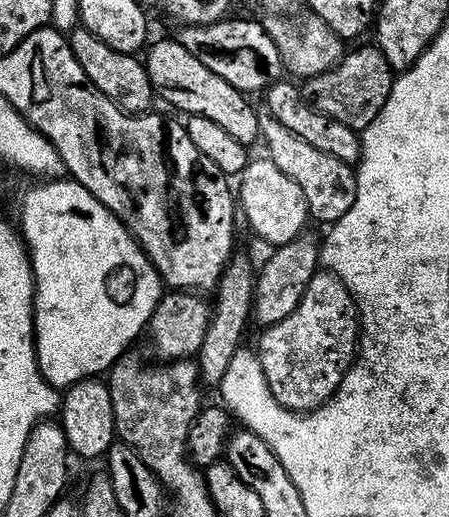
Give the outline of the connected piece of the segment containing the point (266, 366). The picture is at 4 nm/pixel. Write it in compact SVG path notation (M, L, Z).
M320 271L312 279L304 299L300 299L300 307L296 307L292 315L269 326L263 333L266 334L263 335L262 342L256 345L256 352L262 359L262 370L268 379L272 395L276 395L285 409L293 409L295 413L308 413L319 409L333 397L356 360L360 340L358 305L348 287L335 273Z

